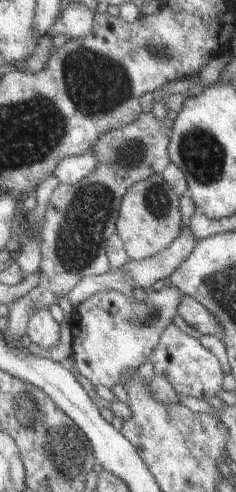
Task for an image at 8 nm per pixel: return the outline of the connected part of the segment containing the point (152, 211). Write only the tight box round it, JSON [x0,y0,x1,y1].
[114,174,181,261]

